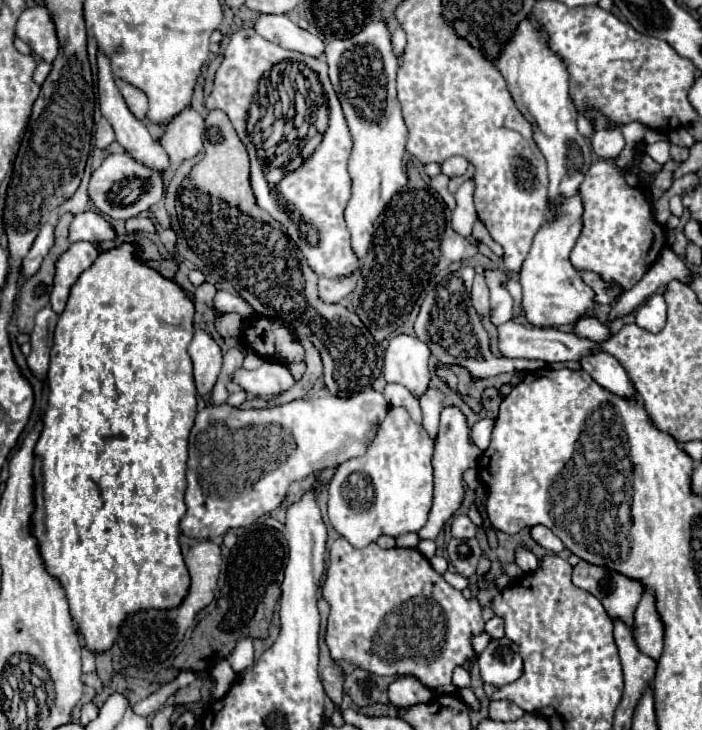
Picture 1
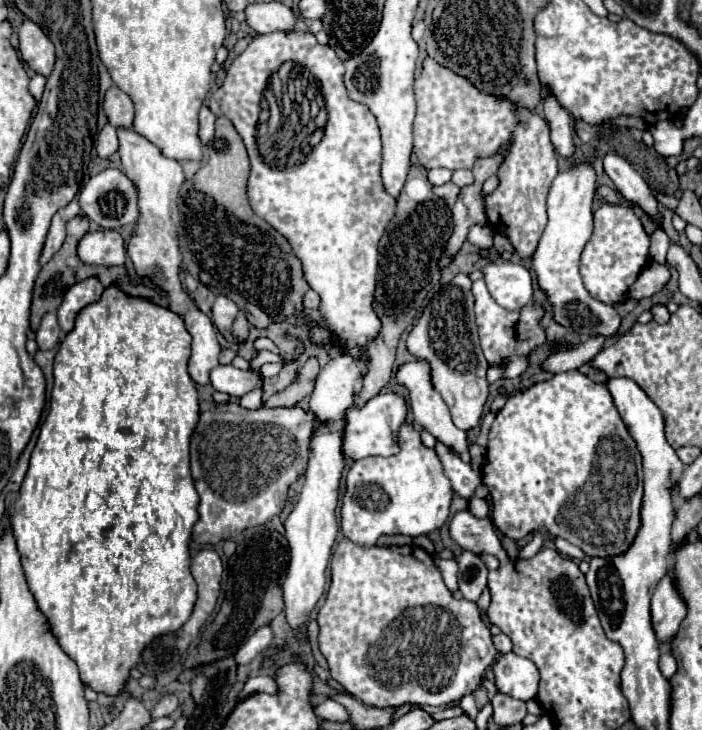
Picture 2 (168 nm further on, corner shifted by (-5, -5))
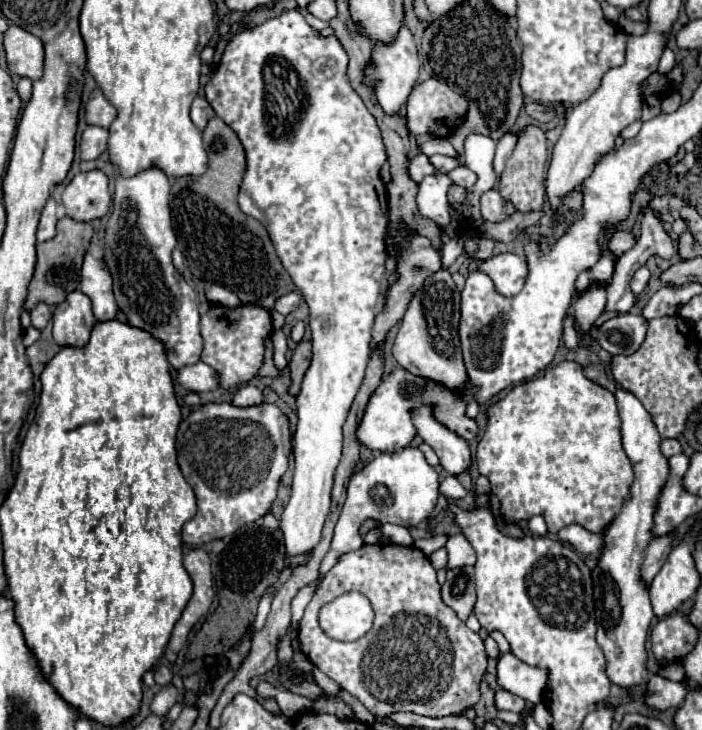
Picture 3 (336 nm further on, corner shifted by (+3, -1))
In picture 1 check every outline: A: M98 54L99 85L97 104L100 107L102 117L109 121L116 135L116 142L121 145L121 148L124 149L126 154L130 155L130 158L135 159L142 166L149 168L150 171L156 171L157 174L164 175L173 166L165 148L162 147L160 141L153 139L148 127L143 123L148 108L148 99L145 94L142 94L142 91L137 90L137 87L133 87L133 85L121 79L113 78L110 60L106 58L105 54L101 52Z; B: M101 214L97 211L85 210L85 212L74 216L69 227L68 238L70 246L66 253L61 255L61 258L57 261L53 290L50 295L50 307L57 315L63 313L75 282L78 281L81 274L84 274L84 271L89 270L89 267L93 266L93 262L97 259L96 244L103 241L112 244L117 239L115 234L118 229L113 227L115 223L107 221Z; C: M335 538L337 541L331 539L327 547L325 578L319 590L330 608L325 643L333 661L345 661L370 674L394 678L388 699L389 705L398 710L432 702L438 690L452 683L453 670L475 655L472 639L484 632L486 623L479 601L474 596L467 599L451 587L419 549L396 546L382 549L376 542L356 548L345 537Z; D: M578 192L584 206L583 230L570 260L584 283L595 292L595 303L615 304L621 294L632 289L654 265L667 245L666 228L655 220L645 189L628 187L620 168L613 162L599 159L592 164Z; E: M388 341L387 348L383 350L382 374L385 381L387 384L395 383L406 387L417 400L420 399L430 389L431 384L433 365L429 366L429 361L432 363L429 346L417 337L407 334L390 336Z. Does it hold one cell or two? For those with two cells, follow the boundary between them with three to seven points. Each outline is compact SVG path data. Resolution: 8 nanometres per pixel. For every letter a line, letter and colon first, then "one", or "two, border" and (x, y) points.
A: two, border (114, 78), (116, 89), (120, 93), (125, 105), (142, 122)
B: two, border (70, 244), (78, 241), (88, 241), (95, 246)
C: two, border (394, 678), (408, 674), (420, 680), (435, 692)
D: two, border (578, 270), (597, 272), (608, 280), (616, 281), (624, 290)
E: one

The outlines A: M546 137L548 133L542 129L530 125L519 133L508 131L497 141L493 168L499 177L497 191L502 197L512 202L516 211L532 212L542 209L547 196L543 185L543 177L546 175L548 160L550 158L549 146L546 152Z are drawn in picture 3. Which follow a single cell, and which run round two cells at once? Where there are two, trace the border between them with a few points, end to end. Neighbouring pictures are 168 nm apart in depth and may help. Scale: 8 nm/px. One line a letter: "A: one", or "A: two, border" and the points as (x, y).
A: two, border (517, 133), (517, 141), (504, 162), (501, 174), (498, 176)

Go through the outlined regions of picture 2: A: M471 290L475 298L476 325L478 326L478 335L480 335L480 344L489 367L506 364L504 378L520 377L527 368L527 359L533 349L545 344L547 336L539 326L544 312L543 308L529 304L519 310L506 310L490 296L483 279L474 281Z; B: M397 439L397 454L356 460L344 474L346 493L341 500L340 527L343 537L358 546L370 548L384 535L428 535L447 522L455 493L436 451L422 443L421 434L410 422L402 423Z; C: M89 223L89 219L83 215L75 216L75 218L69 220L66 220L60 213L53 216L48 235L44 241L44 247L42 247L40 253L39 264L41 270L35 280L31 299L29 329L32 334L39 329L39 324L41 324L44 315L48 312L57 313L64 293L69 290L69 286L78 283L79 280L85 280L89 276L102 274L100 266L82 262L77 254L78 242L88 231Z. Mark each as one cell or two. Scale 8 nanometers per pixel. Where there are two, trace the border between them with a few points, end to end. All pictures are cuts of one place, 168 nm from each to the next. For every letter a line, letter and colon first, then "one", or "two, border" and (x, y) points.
A: one
B: one
C: two, border (67, 220), (65, 237), (61, 246), (46, 263), (41, 265)

